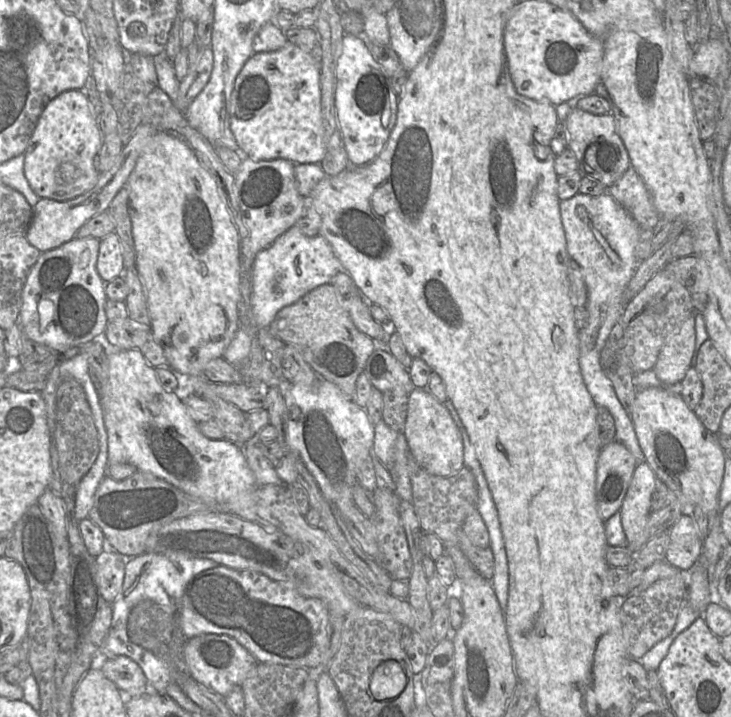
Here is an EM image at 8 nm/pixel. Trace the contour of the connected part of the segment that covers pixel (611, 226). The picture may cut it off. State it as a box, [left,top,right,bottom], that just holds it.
[560,193,645,462]

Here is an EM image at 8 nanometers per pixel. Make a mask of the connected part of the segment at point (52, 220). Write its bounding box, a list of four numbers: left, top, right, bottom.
[24,123,158,253]

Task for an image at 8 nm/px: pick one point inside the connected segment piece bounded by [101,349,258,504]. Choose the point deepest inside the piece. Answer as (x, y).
(148, 427)

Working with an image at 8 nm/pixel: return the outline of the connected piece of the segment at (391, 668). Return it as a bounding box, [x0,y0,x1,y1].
[370,660,408,701]

